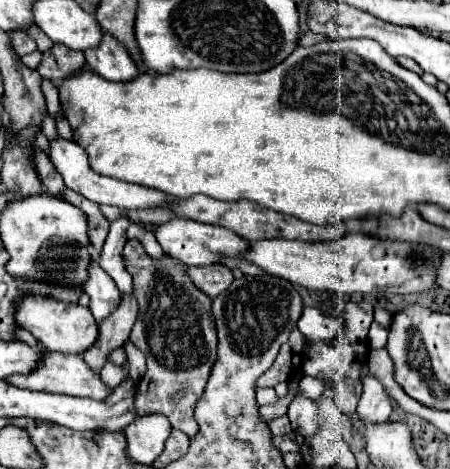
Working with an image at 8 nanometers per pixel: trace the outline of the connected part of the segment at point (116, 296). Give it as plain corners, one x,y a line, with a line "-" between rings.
97,262
91,264
89,280
83,290
91,296
89,310
93,312
93,318
97,322
103,322
103,318
107,318
107,314
115,312
121,302
119,288
115,286
115,282
111,282
111,278
107,278
107,274
99,268

